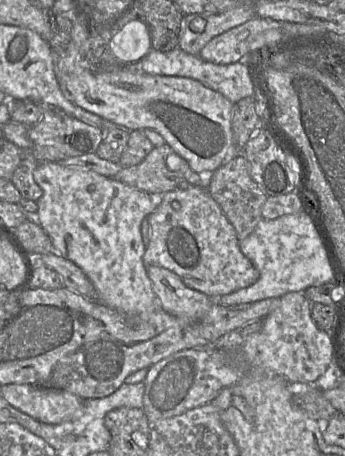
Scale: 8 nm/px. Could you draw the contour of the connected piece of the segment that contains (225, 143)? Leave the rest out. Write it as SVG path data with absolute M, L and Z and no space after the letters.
M107 65L107 66L97 66L102 67L102 69L90 69L84 70L80 73L73 73L66 78L66 89L73 96L73 102L80 106L81 108L94 113L114 124L118 127L122 127L128 131L132 130L143 130L145 128L155 130L159 133L164 139L165 142L182 158L184 158L190 168L196 172L200 173L202 171L211 171L214 172L221 165L230 161L238 154L239 152L234 144L233 130L232 130L232 106L233 103L228 100L221 93L210 89L203 85L201 82L186 77L177 77L177 76L161 76L161 75L150 75L147 73L133 73L129 69L129 65Z

